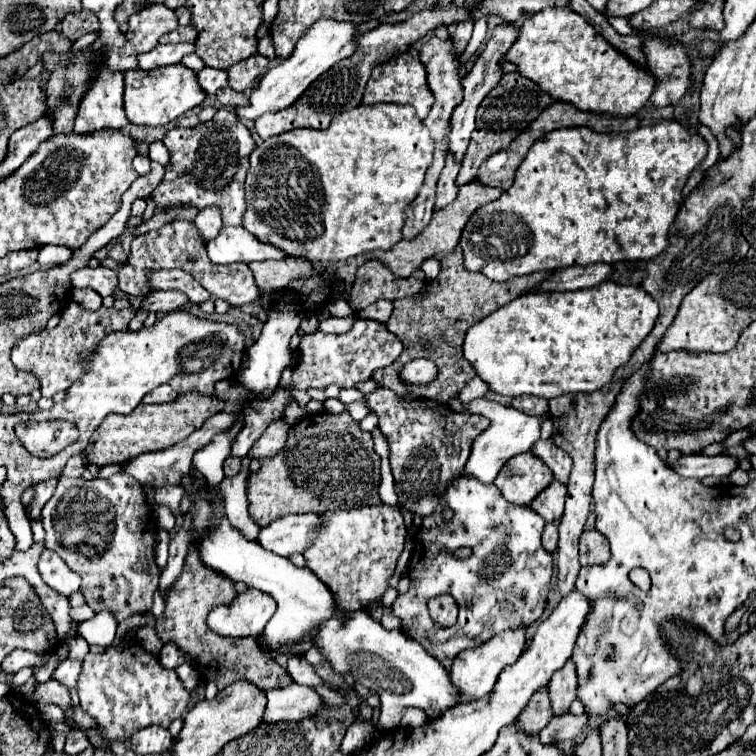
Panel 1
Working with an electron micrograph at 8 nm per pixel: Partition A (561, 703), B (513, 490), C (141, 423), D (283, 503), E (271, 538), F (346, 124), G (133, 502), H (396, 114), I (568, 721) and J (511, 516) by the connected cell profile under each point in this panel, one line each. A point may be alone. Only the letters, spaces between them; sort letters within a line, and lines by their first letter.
A
B
C
D
E
F H
G
I
J

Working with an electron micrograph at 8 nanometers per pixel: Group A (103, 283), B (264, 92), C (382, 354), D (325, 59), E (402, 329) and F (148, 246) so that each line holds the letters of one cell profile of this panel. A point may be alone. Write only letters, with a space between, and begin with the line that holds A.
A
B D
C
E
F

